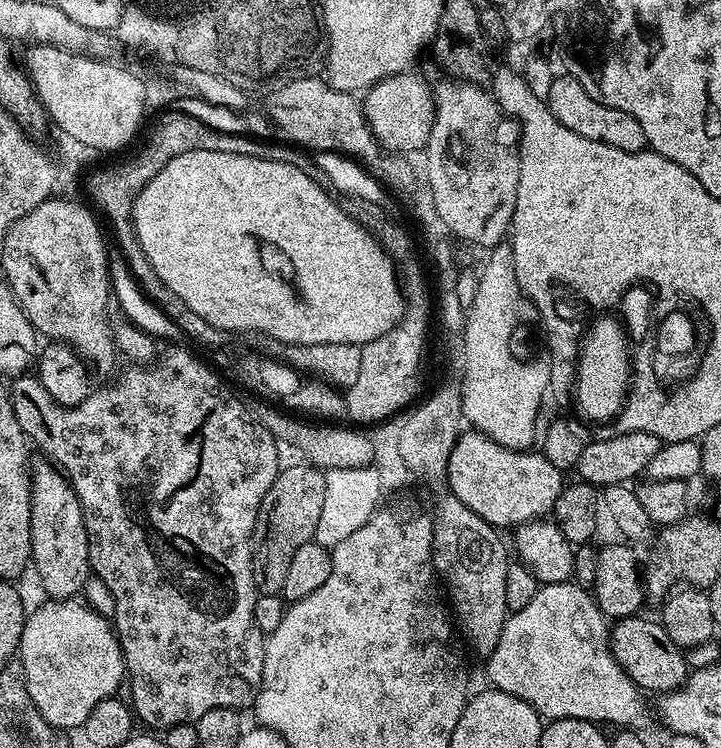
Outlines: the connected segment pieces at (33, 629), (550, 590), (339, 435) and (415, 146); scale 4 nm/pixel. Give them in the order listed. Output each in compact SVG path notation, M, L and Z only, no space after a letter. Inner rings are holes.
M48 598L43 602L45 604L41 608L36 608L33 612L31 609L27 613L18 649L18 663L24 669L28 693L30 698L34 698L34 706L38 706L42 718L61 730L79 729L86 722L90 710L98 706L98 702L113 699L119 693L116 691L122 688L126 680L124 655L109 617L99 616L87 603L76 598Z
M575 582L565 583L563 586L559 584L546 584L540 587L534 594L534 598L530 598L527 606L522 606L522 610L511 613L508 621L504 623L502 634L498 638L498 646L494 646L491 655L487 657L488 676L491 687L497 688L500 692L506 694L514 694L514 698L522 698L522 702L529 704L533 710L540 713L541 717L548 720L561 720L562 718L578 718L579 720L590 720L593 722L601 722L605 720L608 724L620 724L624 730L640 730L643 724L648 720L648 704L645 693L638 687L633 680L628 677L622 670L620 663L614 658L612 653L612 645L610 643L610 620L604 615L604 611L597 604L595 595L587 587L581 586Z
M264 404L256 408L254 406L252 413L255 420L274 438L282 470L308 464L325 472L330 469L362 468L371 463L374 446L371 440L360 432L350 428L338 428L336 426L339 425L336 424L322 424L326 426L304 424Z
M409 70L399 72L396 76L387 76L385 80L379 80L367 89L362 96L362 107L368 124L372 127L372 133L380 147L392 154L400 152L423 153L428 144L431 134L431 127L434 126L435 98L433 96L433 85L427 84L420 76L415 76L415 71Z

